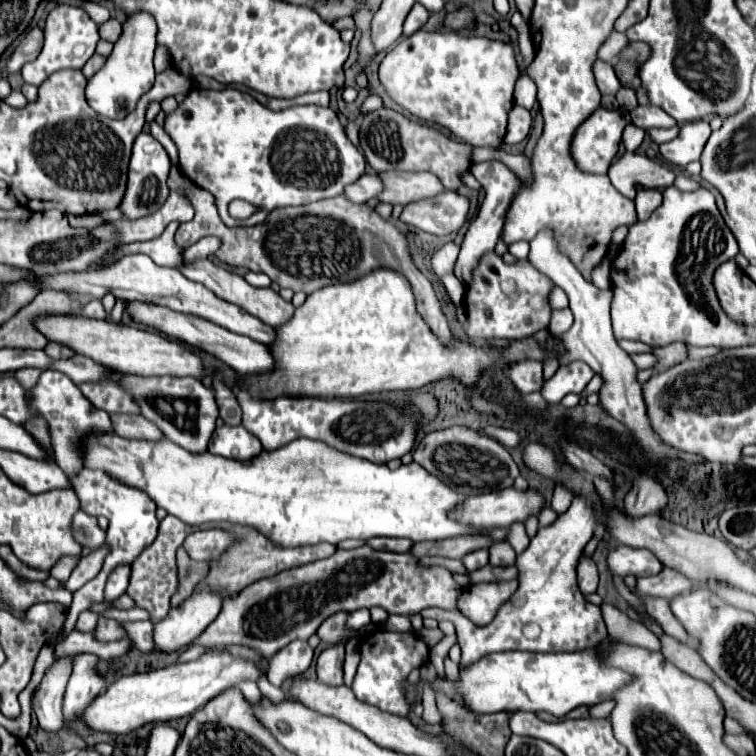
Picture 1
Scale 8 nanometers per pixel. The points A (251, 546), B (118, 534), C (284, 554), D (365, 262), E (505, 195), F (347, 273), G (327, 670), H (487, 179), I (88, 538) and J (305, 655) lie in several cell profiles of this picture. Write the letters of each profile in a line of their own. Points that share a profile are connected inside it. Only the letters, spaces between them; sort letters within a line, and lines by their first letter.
A C
B
D F
E H
G
I
J

